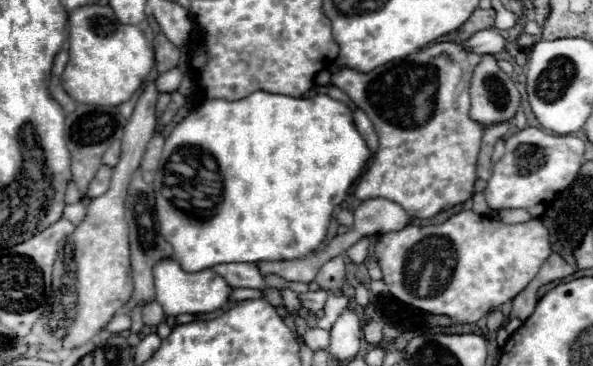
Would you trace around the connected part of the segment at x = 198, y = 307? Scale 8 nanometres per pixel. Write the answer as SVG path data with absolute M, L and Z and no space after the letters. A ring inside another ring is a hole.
M160 260L154 268L154 282L156 282L156 300L162 304L166 316L178 316L178 314L196 314L196 312L216 312L222 306L226 306L232 288L228 282L218 276L214 270L202 270L202 272L184 272L174 260Z

